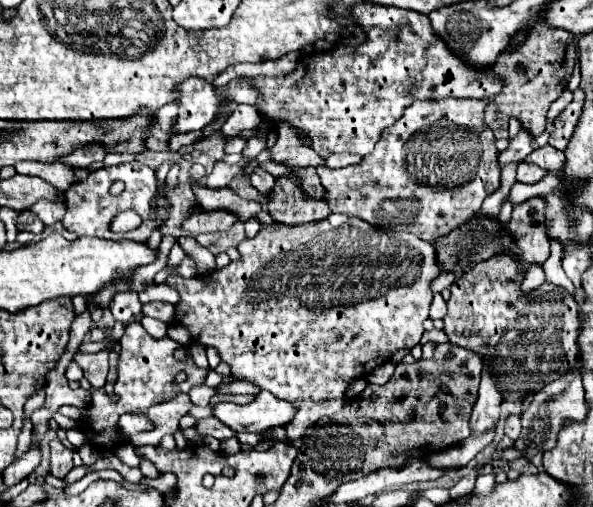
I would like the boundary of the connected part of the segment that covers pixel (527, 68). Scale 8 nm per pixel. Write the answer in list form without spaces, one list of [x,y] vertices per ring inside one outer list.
[[[542,24],[536,26],[528,40],[514,52],[514,54],[500,54],[494,70],[502,76],[504,88],[494,102],[498,106],[500,116],[514,116],[522,120],[522,126],[532,134],[538,136],[546,130],[546,112],[550,104],[566,90],[568,78],[572,74],[576,60],[576,40],[566,30],[552,30],[544,28]]]

